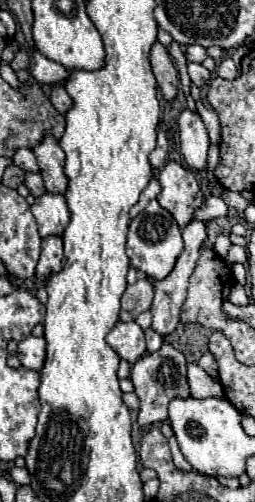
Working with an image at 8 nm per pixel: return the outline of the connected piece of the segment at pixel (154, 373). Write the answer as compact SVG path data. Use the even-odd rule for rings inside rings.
M164 343L160 351L156 353L146 353L132 365L132 375L134 391L140 399L140 413L138 413L138 425L154 425L160 421L168 421L168 403L176 397L186 399L190 397L188 381L186 381L186 359L180 351L176 351L172 345Z

